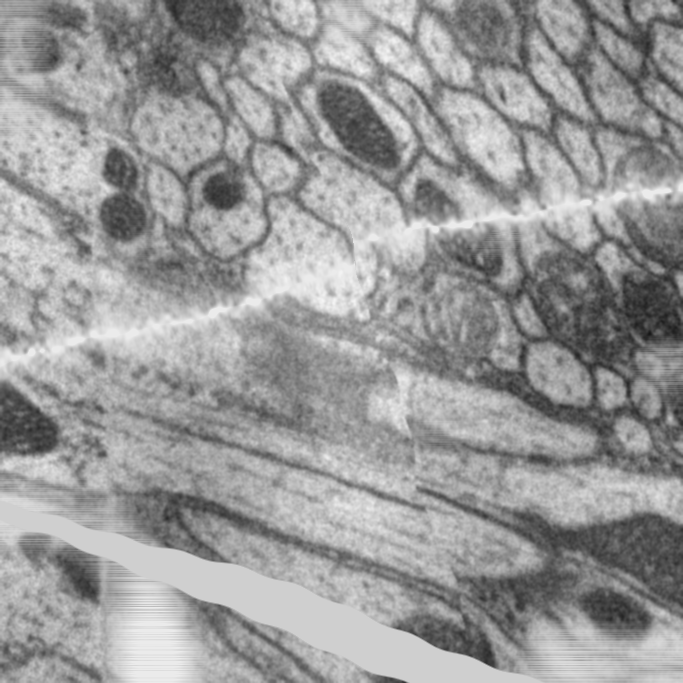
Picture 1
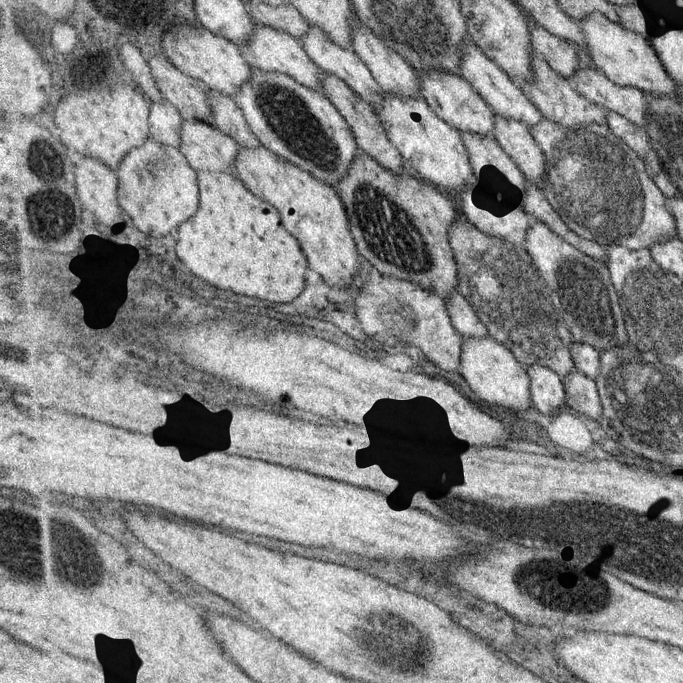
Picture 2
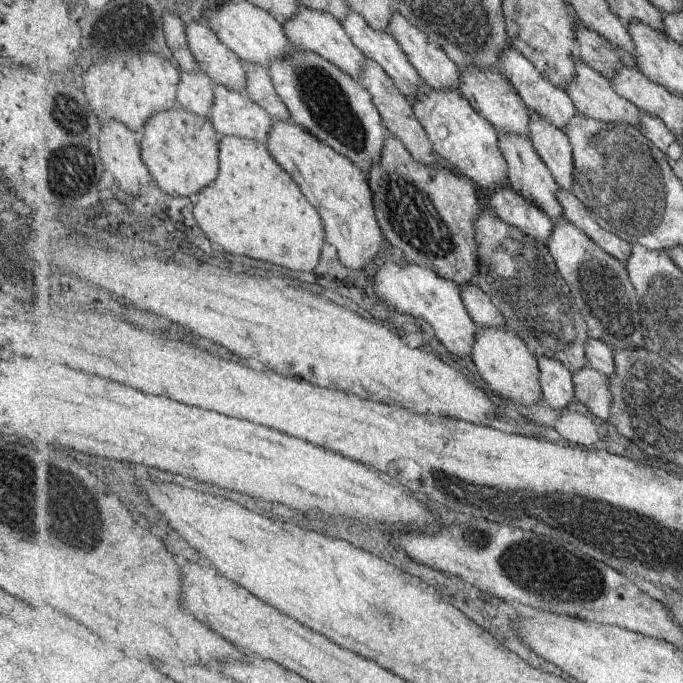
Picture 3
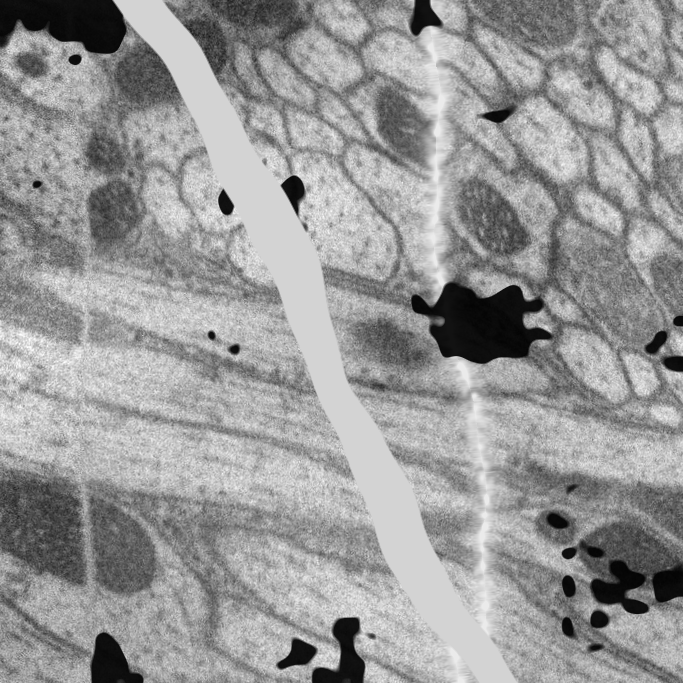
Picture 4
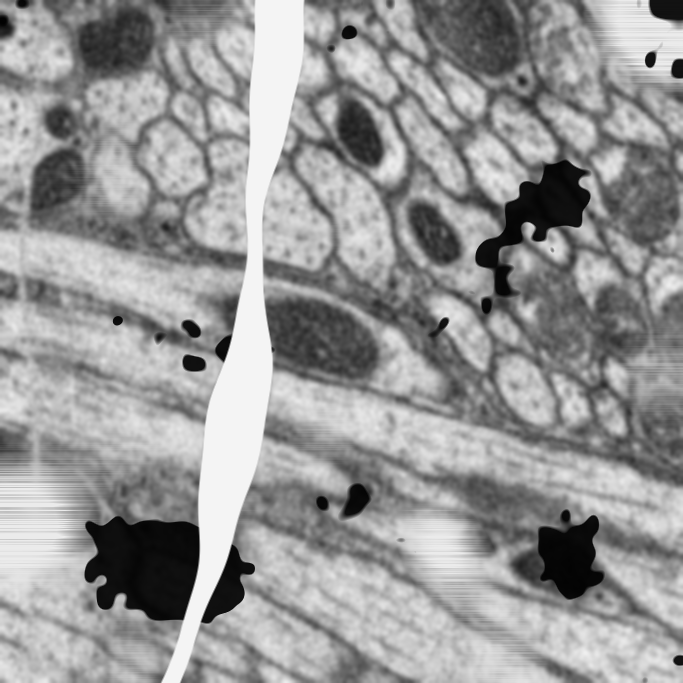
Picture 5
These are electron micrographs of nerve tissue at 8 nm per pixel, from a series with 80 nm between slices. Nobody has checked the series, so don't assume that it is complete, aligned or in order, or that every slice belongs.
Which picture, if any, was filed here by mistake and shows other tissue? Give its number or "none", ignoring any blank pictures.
none

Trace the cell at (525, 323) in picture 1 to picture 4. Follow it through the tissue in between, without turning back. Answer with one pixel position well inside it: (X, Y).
(564, 307)

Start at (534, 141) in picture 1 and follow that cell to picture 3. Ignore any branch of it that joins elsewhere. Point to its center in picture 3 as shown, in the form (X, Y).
(528, 172)

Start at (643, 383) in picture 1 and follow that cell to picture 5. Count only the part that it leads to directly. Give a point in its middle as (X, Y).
(612, 414)

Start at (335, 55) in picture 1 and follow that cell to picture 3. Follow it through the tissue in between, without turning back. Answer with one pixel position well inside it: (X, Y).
(312, 30)

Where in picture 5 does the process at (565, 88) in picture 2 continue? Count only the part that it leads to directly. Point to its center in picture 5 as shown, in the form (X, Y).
(628, 122)

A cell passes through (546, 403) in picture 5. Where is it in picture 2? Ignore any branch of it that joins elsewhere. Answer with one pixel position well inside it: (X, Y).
(494, 372)

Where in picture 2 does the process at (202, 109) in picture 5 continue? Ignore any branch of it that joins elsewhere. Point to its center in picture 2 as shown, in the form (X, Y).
(166, 121)

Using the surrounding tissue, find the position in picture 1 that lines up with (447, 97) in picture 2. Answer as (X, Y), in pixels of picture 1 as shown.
(520, 109)

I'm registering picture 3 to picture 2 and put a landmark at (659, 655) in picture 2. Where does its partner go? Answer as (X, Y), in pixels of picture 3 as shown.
(645, 649)

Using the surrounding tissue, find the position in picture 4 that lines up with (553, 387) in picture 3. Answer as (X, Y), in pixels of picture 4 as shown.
(634, 370)

